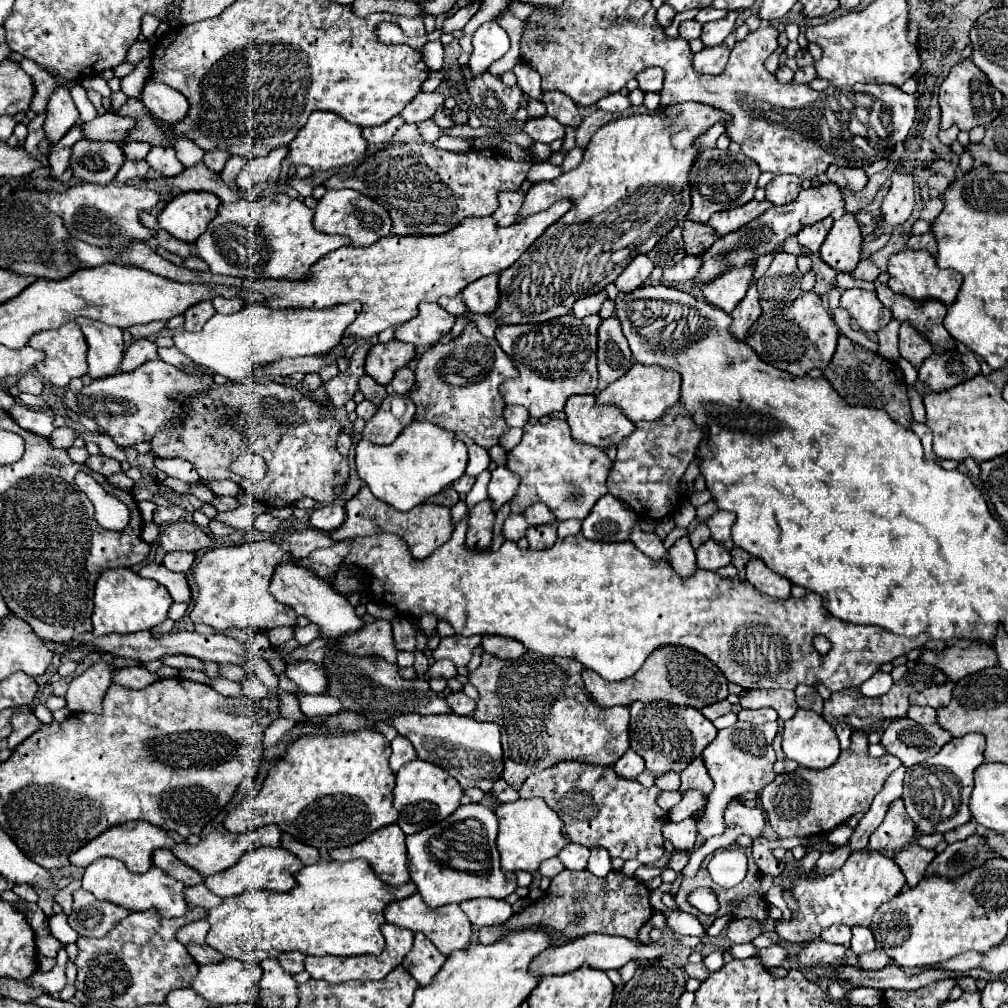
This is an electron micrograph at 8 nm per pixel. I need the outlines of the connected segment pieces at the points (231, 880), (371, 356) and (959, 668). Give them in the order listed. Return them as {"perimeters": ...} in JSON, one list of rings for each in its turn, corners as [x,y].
{"perimeters":[[[[258,848],[258,850],[250,850],[242,856],[242,860],[238,864],[234,864],[232,868],[218,872],[214,876],[208,876],[204,880],[204,884],[210,888],[210,892],[214,892],[220,898],[228,898],[228,896],[238,896],[246,890],[272,890],[272,892],[290,892],[296,886],[294,874],[298,870],[302,870],[302,862],[292,856],[288,850],[284,848]]],[[[390,340],[386,344],[374,344],[366,358],[366,374],[372,376],[378,384],[392,382],[396,370],[410,364],[416,358],[416,348],[412,344],[404,344],[398,340]]],[[[956,640],[944,650],[922,650],[918,662],[942,670],[948,680],[960,680],[968,674],[996,666],[998,656],[992,646],[974,644],[974,640]]]]}

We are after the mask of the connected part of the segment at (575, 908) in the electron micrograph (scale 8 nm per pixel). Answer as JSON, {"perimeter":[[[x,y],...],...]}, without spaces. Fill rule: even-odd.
{"perimeter":[[[564,870],[552,878],[552,884],[542,900],[528,906],[524,912],[514,914],[504,926],[480,928],[480,942],[492,944],[498,942],[510,930],[524,928],[544,928],[550,926],[552,934],[564,934],[568,938],[582,938],[586,934],[612,934],[624,936],[636,942],[636,932],[652,916],[652,906],[648,902],[650,890],[636,876],[624,876],[622,872],[610,872],[604,878],[592,876],[588,870],[572,872]]]}

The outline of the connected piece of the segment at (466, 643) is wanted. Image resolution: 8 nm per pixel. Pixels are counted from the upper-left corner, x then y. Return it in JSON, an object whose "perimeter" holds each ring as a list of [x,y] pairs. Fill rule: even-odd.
{"perimeter":[[[476,634],[476,636],[448,636],[448,638],[442,638],[438,648],[432,652],[432,656],[436,660],[442,660],[442,658],[450,658],[454,662],[456,668],[462,668],[470,662],[472,658],[472,650],[474,646],[478,646],[482,642],[482,636]]]}

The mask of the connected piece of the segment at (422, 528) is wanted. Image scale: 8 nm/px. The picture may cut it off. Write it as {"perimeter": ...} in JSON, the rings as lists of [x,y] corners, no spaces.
{"perimeter":[[[362,486],[360,492],[346,502],[346,520],[340,528],[330,532],[330,538],[334,542],[346,540],[346,538],[356,538],[356,536],[372,536],[372,534],[382,534],[382,532],[392,532],[400,538],[406,540],[410,554],[416,560],[424,560],[426,556],[430,556],[436,548],[440,548],[444,542],[450,540],[452,536],[452,518],[450,518],[450,510],[438,504],[418,504],[416,508],[408,510],[408,512],[398,512],[394,510],[390,504],[378,500],[368,486]]]}

